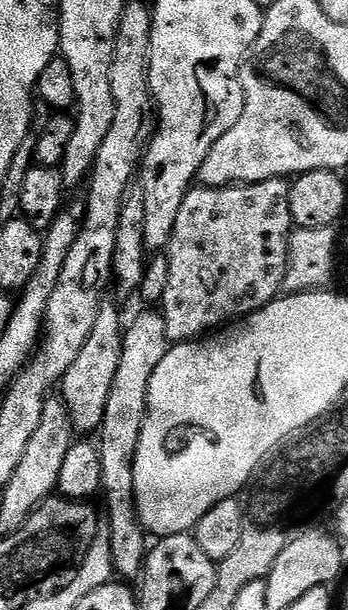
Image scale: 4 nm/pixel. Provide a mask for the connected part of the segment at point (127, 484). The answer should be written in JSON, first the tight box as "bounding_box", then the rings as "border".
{"bounding_box":[98,311,170,579],"border":[[[156,311],[156,313],[140,313],[131,322],[127,322],[124,331],[124,342],[122,343],[122,359],[118,359],[118,375],[114,375],[114,387],[110,387],[110,399],[106,399],[106,415],[104,416],[104,422],[101,423],[98,430],[98,444],[100,447],[100,458],[102,459],[102,483],[100,488],[102,490],[102,498],[108,504],[108,521],[106,517],[106,527],[110,531],[110,551],[112,552],[112,558],[114,559],[114,570],[117,574],[120,573],[124,577],[133,577],[133,579],[139,578],[144,572],[144,559],[148,555],[150,548],[149,538],[146,536],[146,530],[143,525],[140,524],[140,515],[136,512],[136,492],[134,491],[134,459],[136,458],[136,452],[138,451],[138,439],[142,439],[142,427],[144,426],[144,420],[148,414],[148,388],[150,387],[150,379],[154,375],[154,371],[158,367],[158,363],[162,363],[162,359],[168,353],[170,348],[170,342],[166,335],[166,323],[164,322],[163,312]]]}

